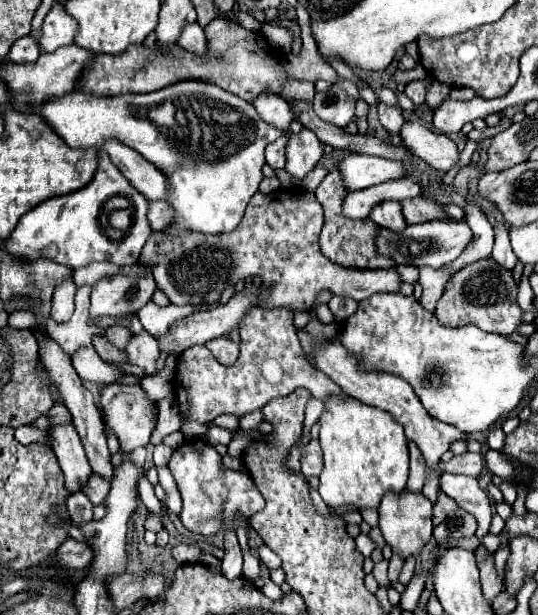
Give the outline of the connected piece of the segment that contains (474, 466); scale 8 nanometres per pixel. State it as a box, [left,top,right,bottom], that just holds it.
[440,453,486,477]

